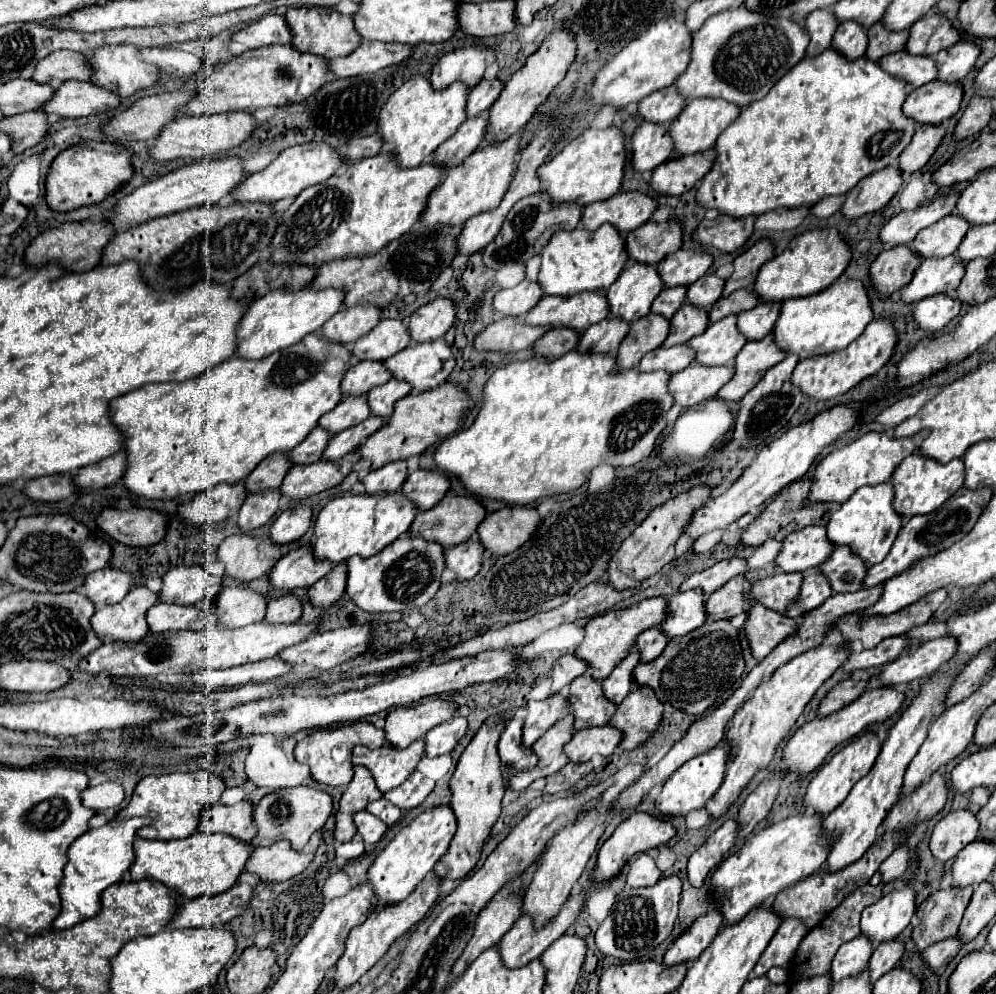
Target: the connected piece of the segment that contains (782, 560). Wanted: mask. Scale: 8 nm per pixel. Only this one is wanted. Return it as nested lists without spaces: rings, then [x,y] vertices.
[[[811,525],[793,531],[783,539],[783,549],[777,555],[777,567],[785,573],[819,567],[829,559],[829,555],[833,555],[833,547],[835,545],[829,543],[825,527]]]

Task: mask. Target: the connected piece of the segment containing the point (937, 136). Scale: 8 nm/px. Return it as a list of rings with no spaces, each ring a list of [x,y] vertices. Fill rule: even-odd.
[[[917,125],[911,143],[899,155],[899,171],[901,173],[919,171],[929,161],[929,157],[933,155],[933,151],[937,149],[937,145],[941,143],[943,135],[945,135],[943,127]]]

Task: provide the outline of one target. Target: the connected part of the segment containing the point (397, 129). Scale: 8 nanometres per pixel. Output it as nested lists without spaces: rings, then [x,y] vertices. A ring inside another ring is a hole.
[[[415,75],[409,81],[405,81],[395,93],[391,93],[387,103],[381,107],[377,115],[377,133],[381,135],[383,143],[391,147],[391,153],[401,167],[417,167],[425,163],[431,157],[431,153],[443,141],[447,141],[467,119],[465,101],[467,87],[463,83],[453,83],[445,91],[437,93],[433,91],[429,79]]]

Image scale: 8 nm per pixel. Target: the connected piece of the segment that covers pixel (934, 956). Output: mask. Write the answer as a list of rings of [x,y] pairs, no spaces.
[[[955,937],[947,939],[947,941],[939,941],[937,945],[927,947],[927,949],[921,953],[921,959],[923,959],[923,963],[925,963],[931,971],[937,973],[941,967],[945,967],[945,965],[957,955],[957,949],[959,949],[961,945],[963,945],[963,943],[961,943],[959,939],[955,939]]]

